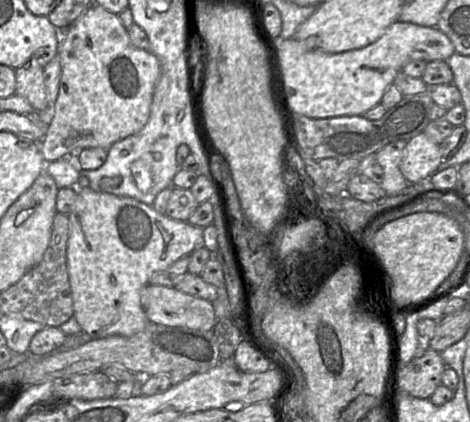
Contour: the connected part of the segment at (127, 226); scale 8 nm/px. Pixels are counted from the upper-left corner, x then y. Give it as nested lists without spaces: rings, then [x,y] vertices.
[[[90,187],[77,189],[69,218],[67,269],[73,300],[73,317],[90,339],[110,336],[131,337],[149,322],[141,305],[141,293],[151,276],[165,270],[180,258],[190,255],[203,242],[203,229],[158,213],[152,206],[130,197],[95,192]]]

